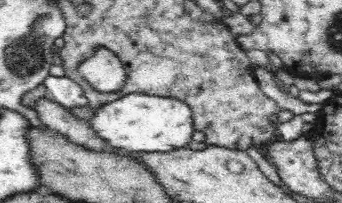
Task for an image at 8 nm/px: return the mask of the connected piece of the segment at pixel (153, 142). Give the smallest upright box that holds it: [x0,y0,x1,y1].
[90,93,197,154]

